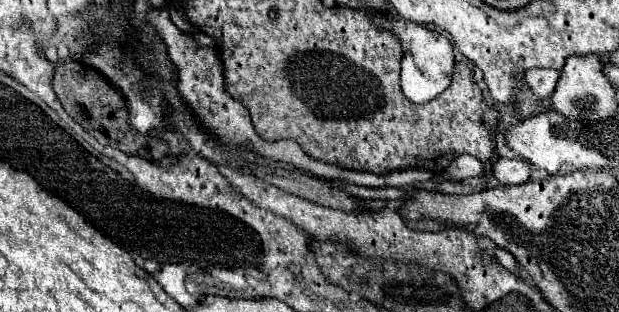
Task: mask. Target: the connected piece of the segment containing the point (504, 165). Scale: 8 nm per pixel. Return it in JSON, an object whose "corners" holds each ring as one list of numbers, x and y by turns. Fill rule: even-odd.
{"corners":[[497,159,493,165,493,175,503,185,521,185,529,181,533,167,523,159]]}

